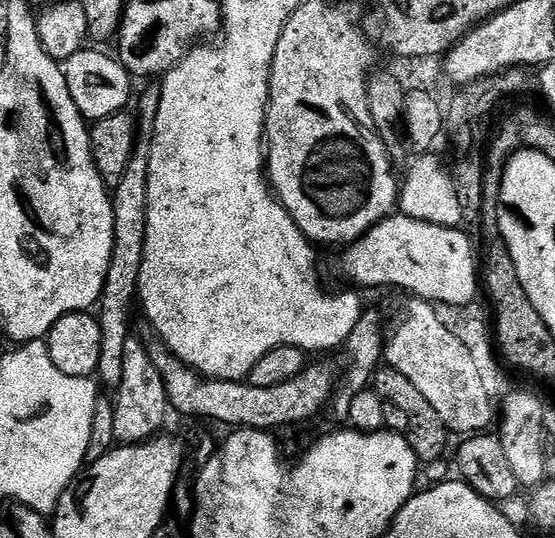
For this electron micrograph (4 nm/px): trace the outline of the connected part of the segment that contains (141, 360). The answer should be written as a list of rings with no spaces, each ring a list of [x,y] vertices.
[[[132,336],[125,340],[124,369],[121,384],[114,391],[113,432],[116,443],[125,446],[136,446],[138,442],[147,442],[156,437],[169,414],[169,403],[161,372],[153,368],[153,360],[147,351],[147,342]]]

